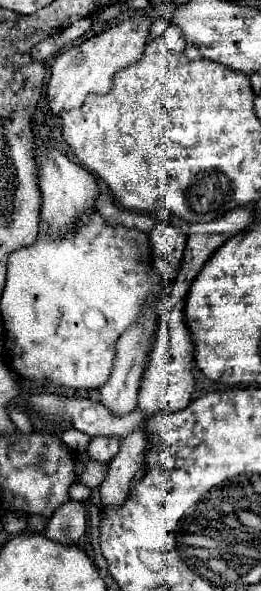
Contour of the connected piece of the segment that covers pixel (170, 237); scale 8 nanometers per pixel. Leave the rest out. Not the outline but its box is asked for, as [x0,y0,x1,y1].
[149,224,187,268]

